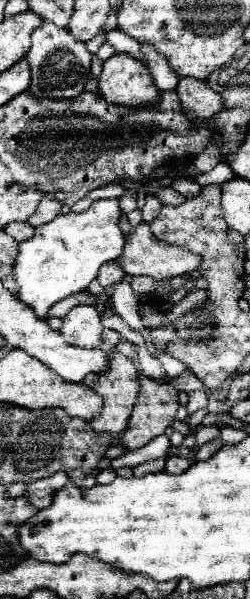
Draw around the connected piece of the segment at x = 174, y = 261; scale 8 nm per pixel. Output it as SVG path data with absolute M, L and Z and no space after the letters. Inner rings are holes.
M140 224L138 228L132 230L132 234L126 240L126 248L122 252L122 256L118 258L120 266L126 270L126 274L130 276L150 276L154 280L168 280L174 276L180 276L184 272L192 272L198 268L198 264L202 262L202 256L196 252L190 252L186 248L180 246L172 246L164 240L158 240L152 230L148 228L148 224Z

